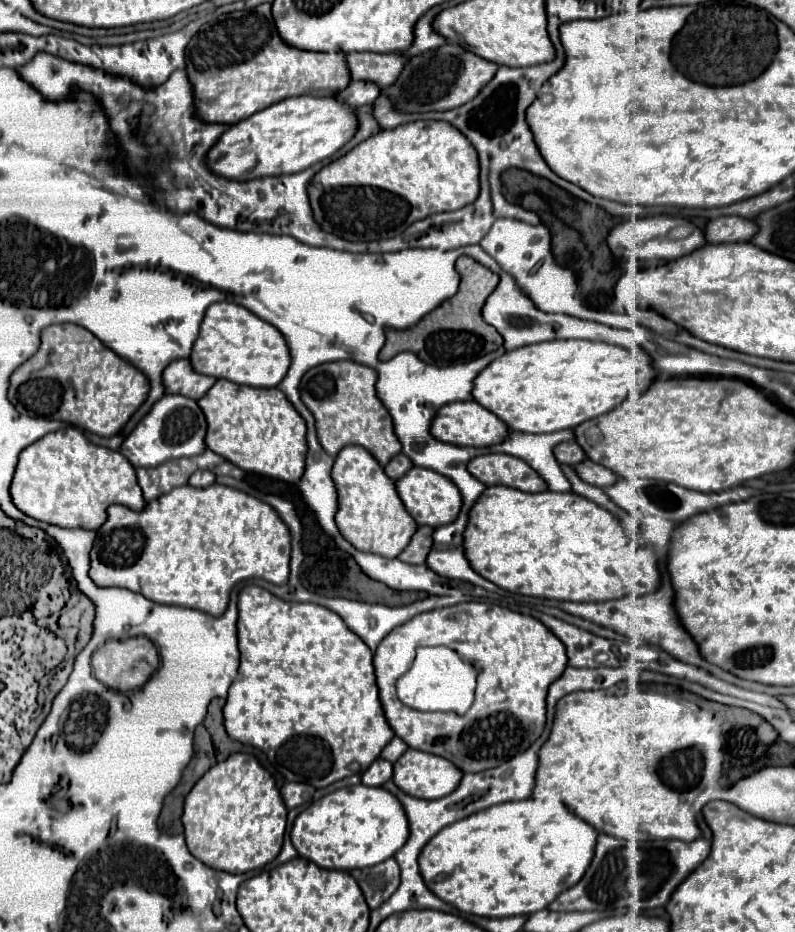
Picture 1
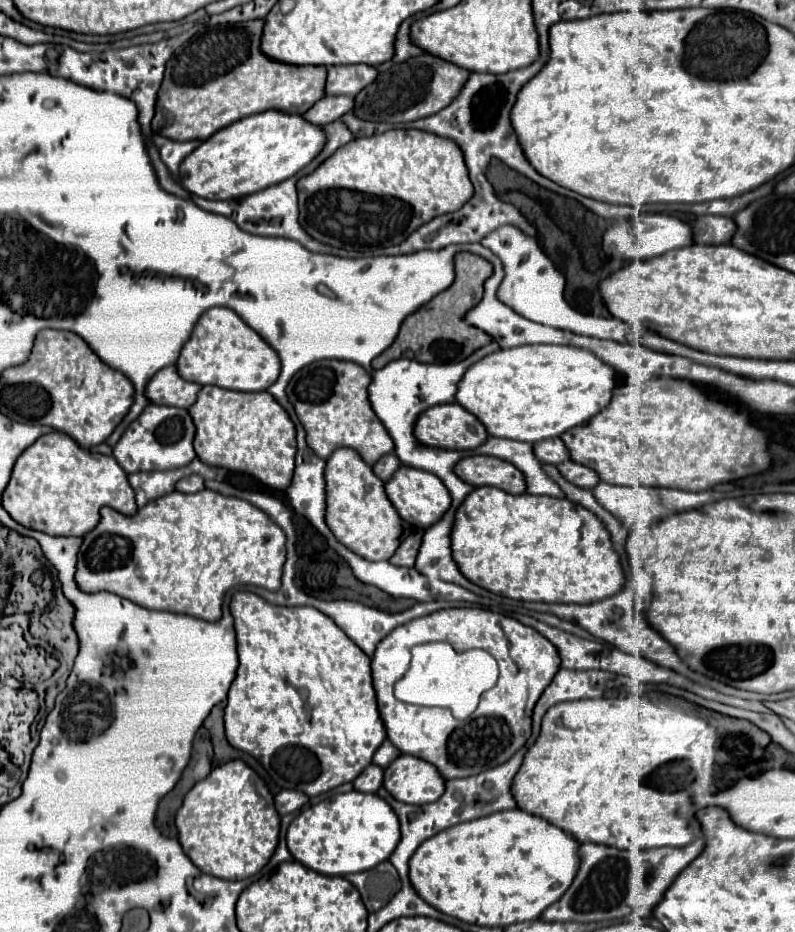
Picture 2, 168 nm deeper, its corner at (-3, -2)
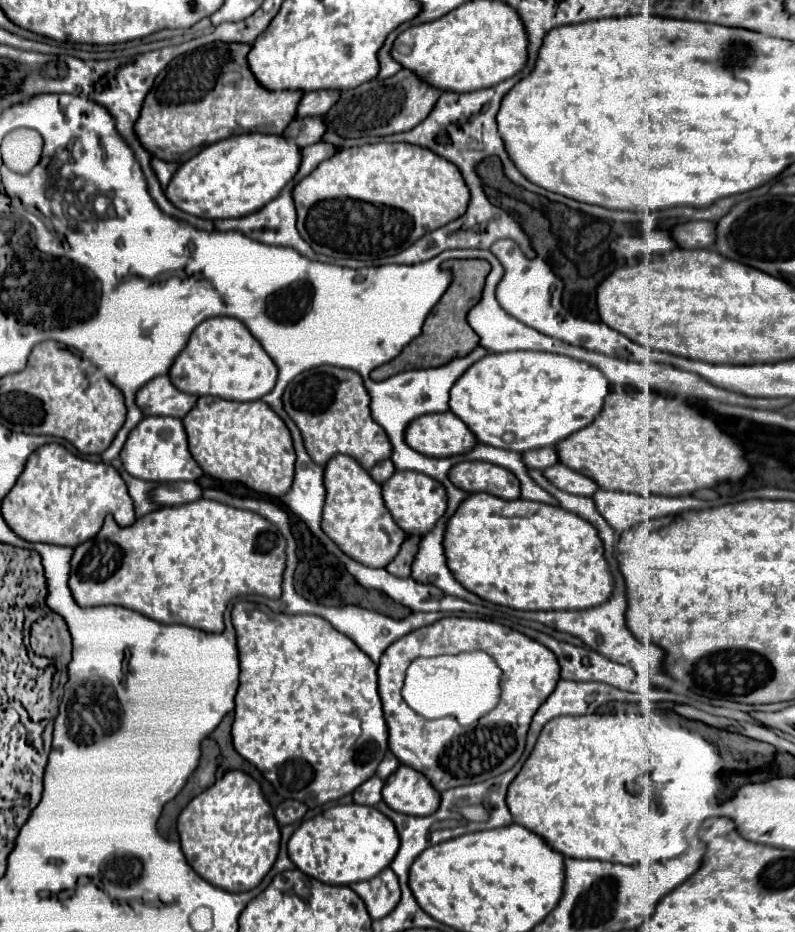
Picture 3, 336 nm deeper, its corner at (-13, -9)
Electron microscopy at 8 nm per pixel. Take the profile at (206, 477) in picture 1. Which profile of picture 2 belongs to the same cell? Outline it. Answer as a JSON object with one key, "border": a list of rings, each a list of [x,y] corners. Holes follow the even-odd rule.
{"border":[[[192,474],[188,478],[182,478],[182,482],[178,482],[178,486],[174,486],[176,492],[184,492],[184,494],[200,492],[202,488],[204,488],[204,480],[198,474]]]}

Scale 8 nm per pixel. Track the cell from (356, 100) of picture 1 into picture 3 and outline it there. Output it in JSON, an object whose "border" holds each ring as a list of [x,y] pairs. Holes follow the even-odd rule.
{"border":[[[300,117],[288,125],[288,129],[284,131],[284,137],[288,137],[300,147],[308,147],[318,143],[324,133],[326,133],[324,117]]]}

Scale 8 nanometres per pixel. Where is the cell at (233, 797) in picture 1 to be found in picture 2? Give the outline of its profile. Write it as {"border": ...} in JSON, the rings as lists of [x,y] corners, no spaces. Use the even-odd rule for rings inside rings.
{"border":[[[242,760],[226,762],[210,772],[208,778],[200,780],[186,796],[176,812],[178,842],[186,856],[204,872],[222,880],[244,880],[258,874],[274,854],[278,846],[280,816],[274,808],[274,800],[264,780]]]}

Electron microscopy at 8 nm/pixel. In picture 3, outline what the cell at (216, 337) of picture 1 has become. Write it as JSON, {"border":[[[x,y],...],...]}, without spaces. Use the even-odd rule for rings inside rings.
{"border":[[[212,317],[202,321],[190,335],[186,349],[170,369],[172,383],[192,395],[216,395],[232,401],[256,401],[268,395],[278,379],[278,367],[248,327],[234,317]]]}

